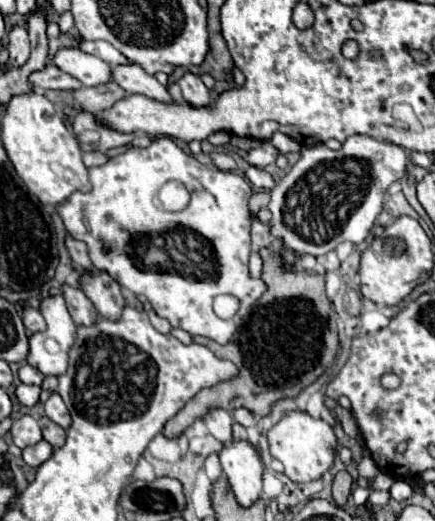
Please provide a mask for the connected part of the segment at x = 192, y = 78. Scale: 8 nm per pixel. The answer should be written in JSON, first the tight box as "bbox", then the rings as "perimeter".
{"bbox":[179,73,211,107],"perimeter":[[[185,73],[181,79],[179,79],[179,85],[181,85],[181,91],[183,91],[183,99],[195,107],[205,107],[211,103],[211,95],[209,95],[209,89],[205,87],[205,83],[201,81],[199,75],[195,73]]]}

